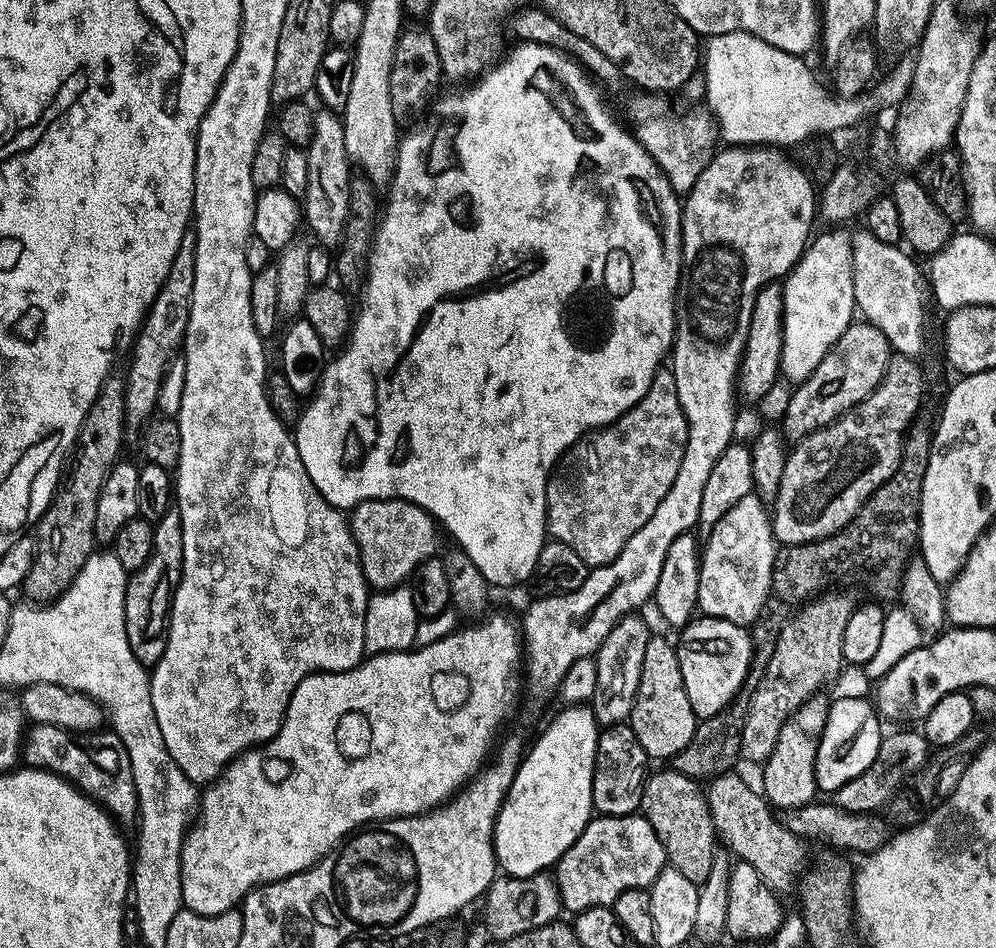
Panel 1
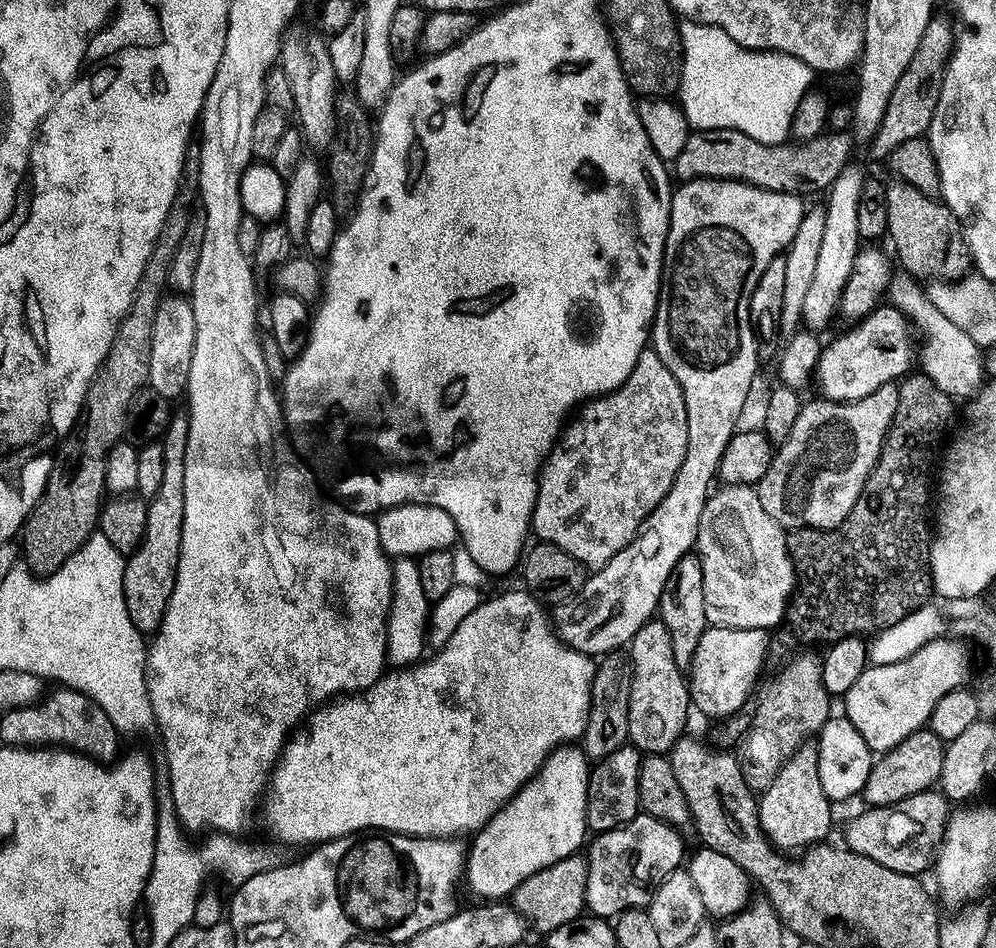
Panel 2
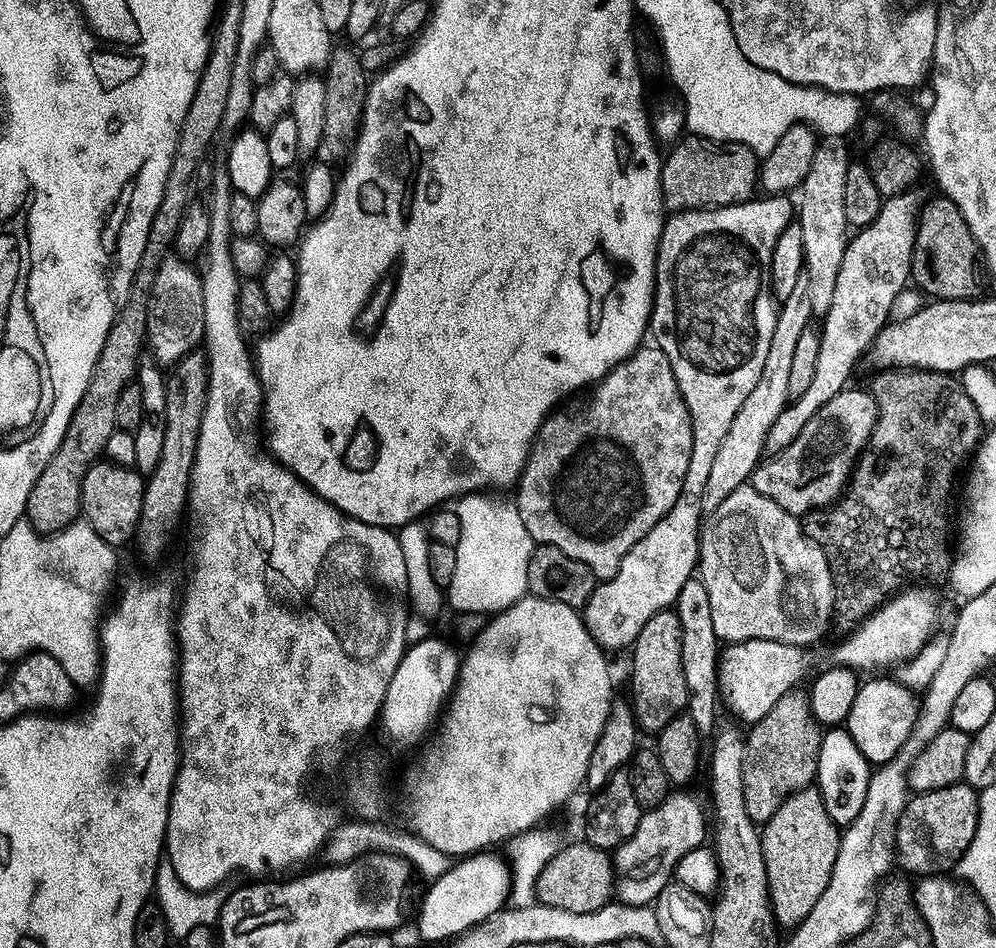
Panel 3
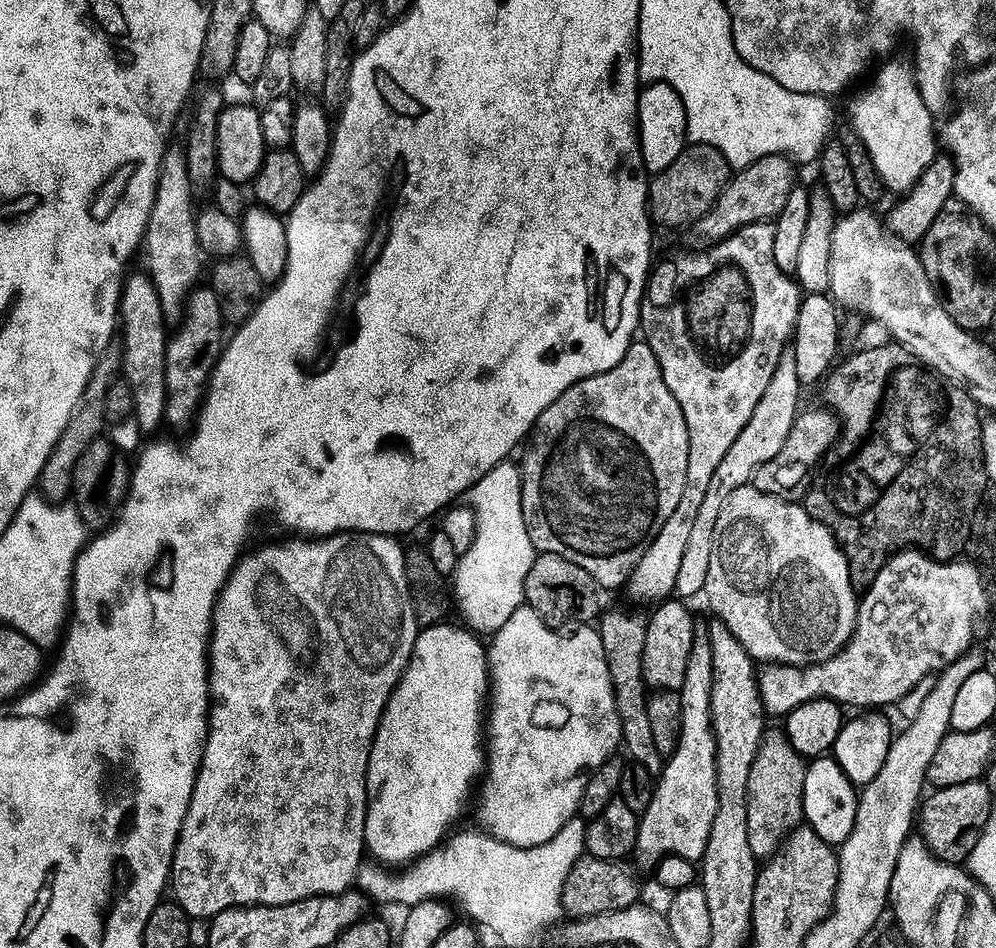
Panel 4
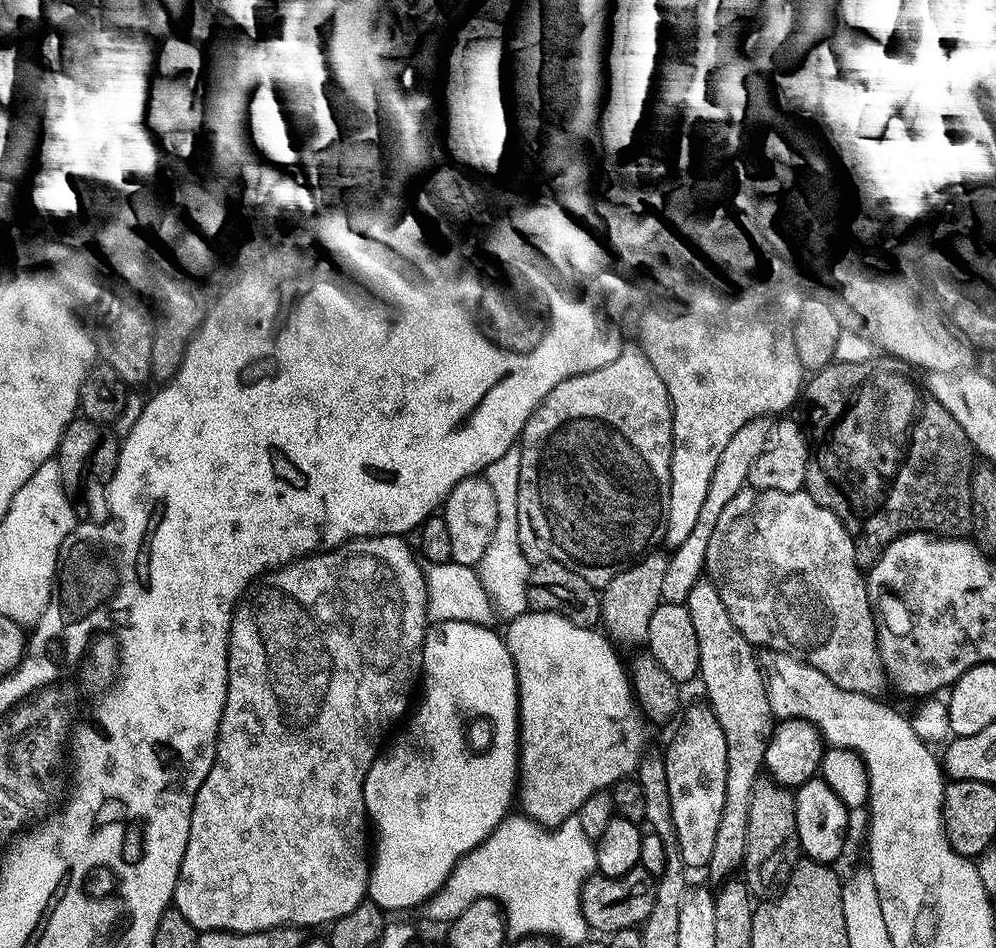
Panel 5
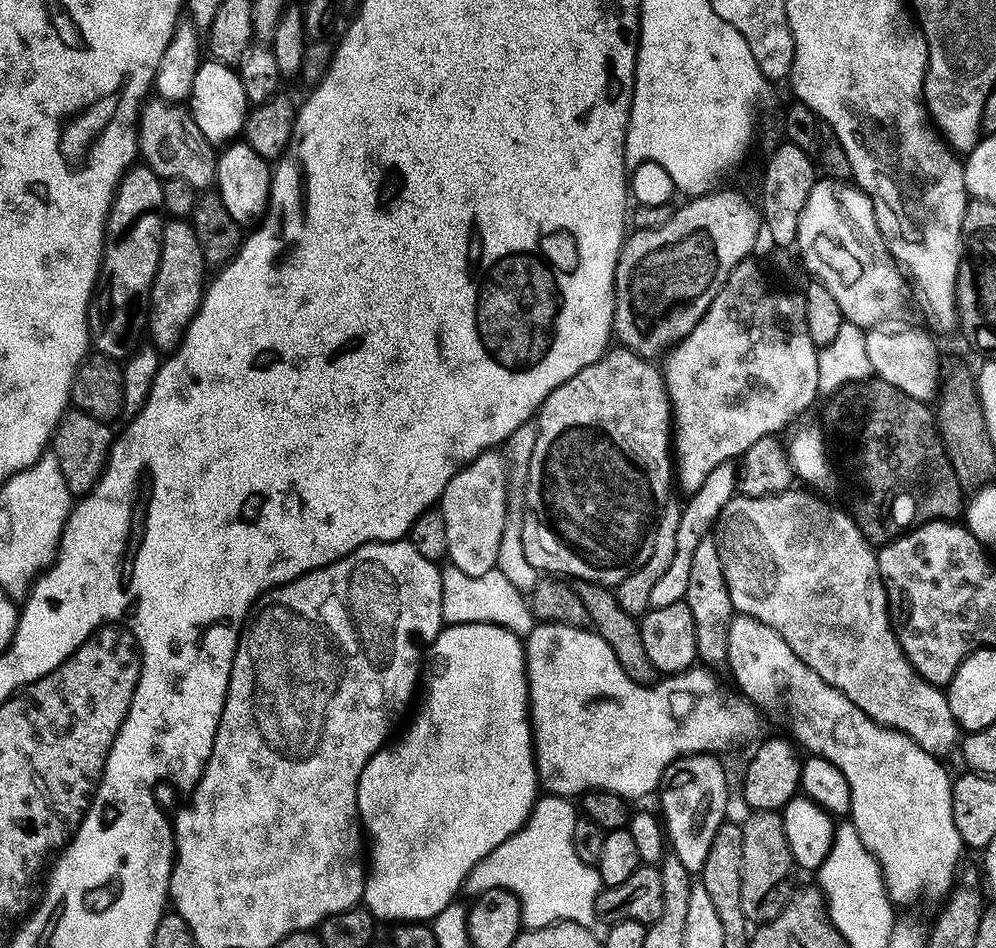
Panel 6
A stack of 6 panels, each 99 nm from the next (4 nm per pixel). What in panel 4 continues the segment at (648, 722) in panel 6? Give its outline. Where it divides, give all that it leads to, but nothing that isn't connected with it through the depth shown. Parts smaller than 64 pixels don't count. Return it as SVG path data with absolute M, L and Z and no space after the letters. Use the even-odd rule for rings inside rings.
M521 606L518 610L514 610L514 614L510 614L510 618L506 618L504 625L491 637L492 645L489 643L486 648L488 679L490 681L490 707L486 712L486 771L483 773L482 783L478 788L480 805L476 808L476 816L480 819L481 825L479 824L479 827L485 833L504 843L510 843L514 847L538 847L542 843L550 842L562 830L562 826L566 826L579 813L580 799L583 796L588 776L596 768L602 766L609 756L617 755L622 744L616 699L612 693L610 670L606 666L599 631L592 626L580 626L575 629L577 632L573 636L563 636L562 633L555 632L552 628L555 627L551 623L545 622L533 608Z

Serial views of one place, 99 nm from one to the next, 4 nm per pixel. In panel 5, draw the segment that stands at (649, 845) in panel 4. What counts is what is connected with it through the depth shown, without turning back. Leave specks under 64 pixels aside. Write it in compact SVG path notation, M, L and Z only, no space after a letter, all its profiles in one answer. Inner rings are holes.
M707 703L692 704L679 717L680 725L664 752L666 782L670 786L670 810L674 814L674 830L678 834L678 846L689 869L707 869L710 854L714 851L714 834L718 834L718 818L722 818L722 806L726 802L726 734L718 726L718 718Z

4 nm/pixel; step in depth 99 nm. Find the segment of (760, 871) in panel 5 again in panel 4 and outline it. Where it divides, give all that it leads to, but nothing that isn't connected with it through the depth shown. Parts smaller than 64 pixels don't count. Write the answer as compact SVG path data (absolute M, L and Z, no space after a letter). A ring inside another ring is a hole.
M783 735L765 739L752 763L748 779L748 837L750 850L758 858L771 858L780 851L788 833L801 823L804 814L805 757L792 749Z

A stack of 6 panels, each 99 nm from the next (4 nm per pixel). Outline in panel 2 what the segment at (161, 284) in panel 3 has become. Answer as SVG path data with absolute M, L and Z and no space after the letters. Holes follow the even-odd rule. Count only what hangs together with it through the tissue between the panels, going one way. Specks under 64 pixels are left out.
M171 294L161 297L154 326L151 328L149 389L159 399L174 402L187 391L190 361L193 358L194 339L197 338L197 323L194 320L192 303L189 299Z

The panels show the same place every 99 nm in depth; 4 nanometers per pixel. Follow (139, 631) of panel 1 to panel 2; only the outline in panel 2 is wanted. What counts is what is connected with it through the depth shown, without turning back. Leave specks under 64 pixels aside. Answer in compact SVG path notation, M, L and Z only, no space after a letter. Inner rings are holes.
M184 414L173 415L170 426L163 438L162 450L162 486L158 486L158 494L147 501L146 510L146 534L138 546L138 550L124 561L124 577L122 578L122 590L126 598L126 610L130 614L130 622L142 634L155 634L160 631L160 623L170 602L170 594L174 590L176 571L178 570L178 558L182 550L182 518L186 514L186 442L188 441L188 418Z

